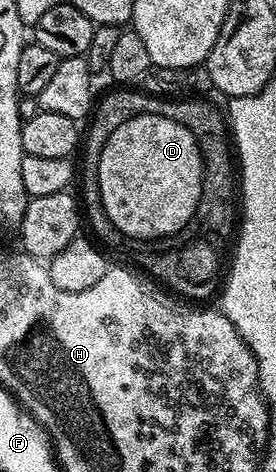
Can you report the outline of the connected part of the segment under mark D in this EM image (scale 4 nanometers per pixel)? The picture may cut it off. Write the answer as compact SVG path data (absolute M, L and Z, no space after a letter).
M144 114L143 116L135 116L131 120L127 120L127 124L119 124L119 128L115 128L115 132L111 132L111 136L107 140L107 144L100 147L99 154L101 159L97 162L97 174L95 180L99 184L99 192L103 200L103 208L107 212L107 216L115 228L119 232L123 232L126 239L158 239L170 237L184 228L191 220L196 212L196 206L201 202L201 176L203 173L203 163L201 161L201 149L197 146L197 137L191 131L177 121L176 117L164 118L158 114Z

